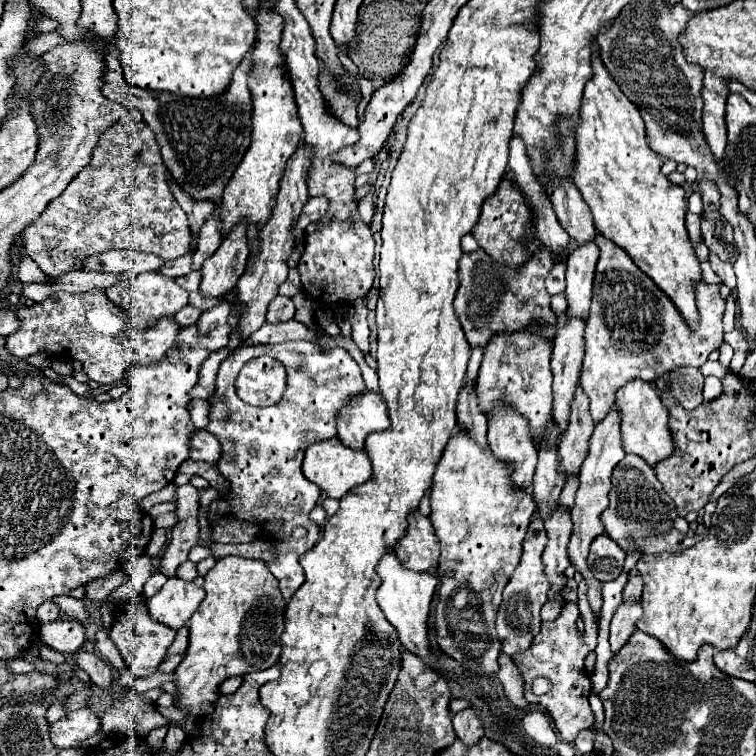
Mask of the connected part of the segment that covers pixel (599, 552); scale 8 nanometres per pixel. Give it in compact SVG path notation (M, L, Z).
M601 534L595 538L589 550L589 566L591 572L599 580L613 580L623 572L623 560L625 560L625 550L613 542L609 536Z

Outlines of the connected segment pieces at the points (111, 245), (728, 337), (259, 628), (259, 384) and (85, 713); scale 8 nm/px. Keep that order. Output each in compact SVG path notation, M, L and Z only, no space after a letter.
M127 118L117 120L107 130L107 134L99 138L91 162L71 180L71 184L63 190L63 194L55 202L51 202L51 208L47 208L41 214L41 218L35 220L35 224L23 230L21 236L25 240L27 254L37 262L37 266L47 276L57 278L61 274L81 270L85 258L107 250L127 248L135 252L147 252L161 256L161 260L165 262L189 252L191 234L189 234L187 214L171 194L167 182L167 168L159 158L159 148L155 146L151 128L144 122L138 123L138 126L131 120L127 122Z
M741 330L727 332L727 334L725 334L725 342L735 350L735 354L733 354L733 360L731 360L729 368L737 374L737 372L743 368L745 358L747 358L747 356L749 356L749 352L751 352L751 344L743 338L743 332L741 332Z
M225 556L217 560L215 568L209 570L203 584L207 596L197 608L197 612L189 620L189 648L181 664L175 668L175 684L179 688L179 696L175 698L177 710L183 710L191 716L207 716L211 714L217 698L219 686L223 680L231 676L245 676L249 672L267 670L277 664L281 646L279 636L285 622L285 602L279 592L279 582L269 574L263 560L247 560L241 556Z
M267 355L259 356L241 368L235 380L237 396L249 406L271 406L283 396L285 374L279 361Z
M81 708L53 722L49 726L49 736L55 748L67 750L67 748L77 748L83 740L91 738L97 730L99 730L99 718L89 708Z

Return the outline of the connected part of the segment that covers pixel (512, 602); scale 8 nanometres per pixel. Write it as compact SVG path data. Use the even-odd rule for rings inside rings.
M533 518L533 522L529 524L529 530L525 534L525 540L523 540L521 562L515 568L515 572L511 574L511 578L503 590L503 602L501 602L501 608L497 614L497 636L501 640L503 652L507 656L525 652L533 644L533 638L539 634L539 626L541 626L539 610L547 602L547 578L543 578L543 562L541 562L545 544L547 544L547 534L545 534L543 520Z

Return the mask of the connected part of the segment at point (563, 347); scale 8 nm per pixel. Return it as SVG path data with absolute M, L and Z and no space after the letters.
M567 314L559 316L559 334L555 336L555 346L551 354L551 372L553 372L553 418L561 434L567 430L571 400L579 386L579 372L583 362L583 330L585 330L585 322L567 318Z

